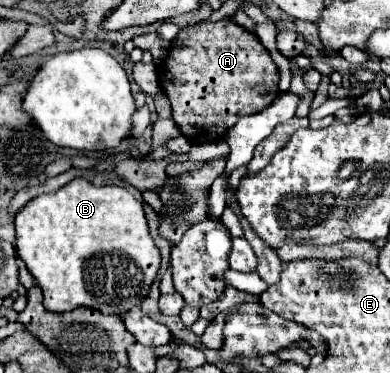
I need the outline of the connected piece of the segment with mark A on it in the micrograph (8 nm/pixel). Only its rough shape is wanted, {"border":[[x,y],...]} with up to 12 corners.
{"border":[[230,18],[182,26],[158,64],[190,144],[278,96],[278,68]]}

